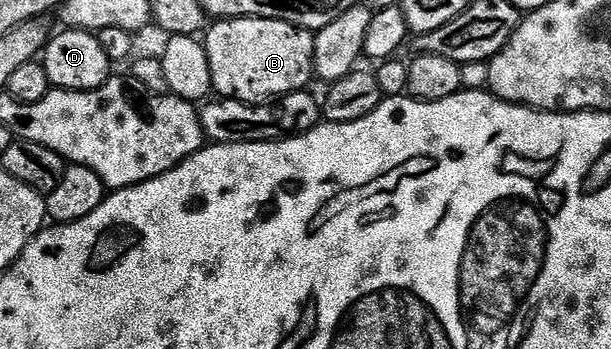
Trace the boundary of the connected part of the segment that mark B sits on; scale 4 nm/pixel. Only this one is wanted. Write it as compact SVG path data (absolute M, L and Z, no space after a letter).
M226 17L209 28L204 35L204 46L206 48L206 56L208 57L208 65L212 73L212 81L214 82L213 90L219 91L217 94L223 99L235 99L241 103L261 104L263 101L274 101L284 95L290 95L293 91L301 91L309 88L310 75L315 74L314 70L314 36L315 32L308 31L304 27L294 27L290 23L285 23L279 19L256 19L253 17Z

